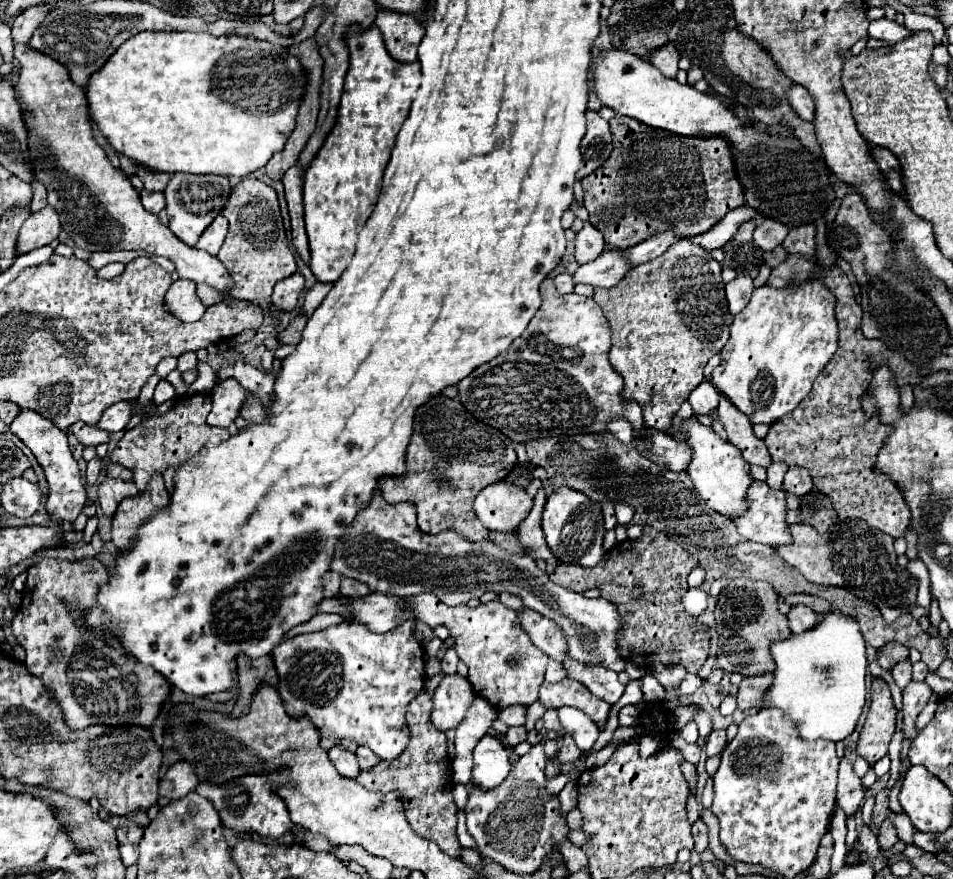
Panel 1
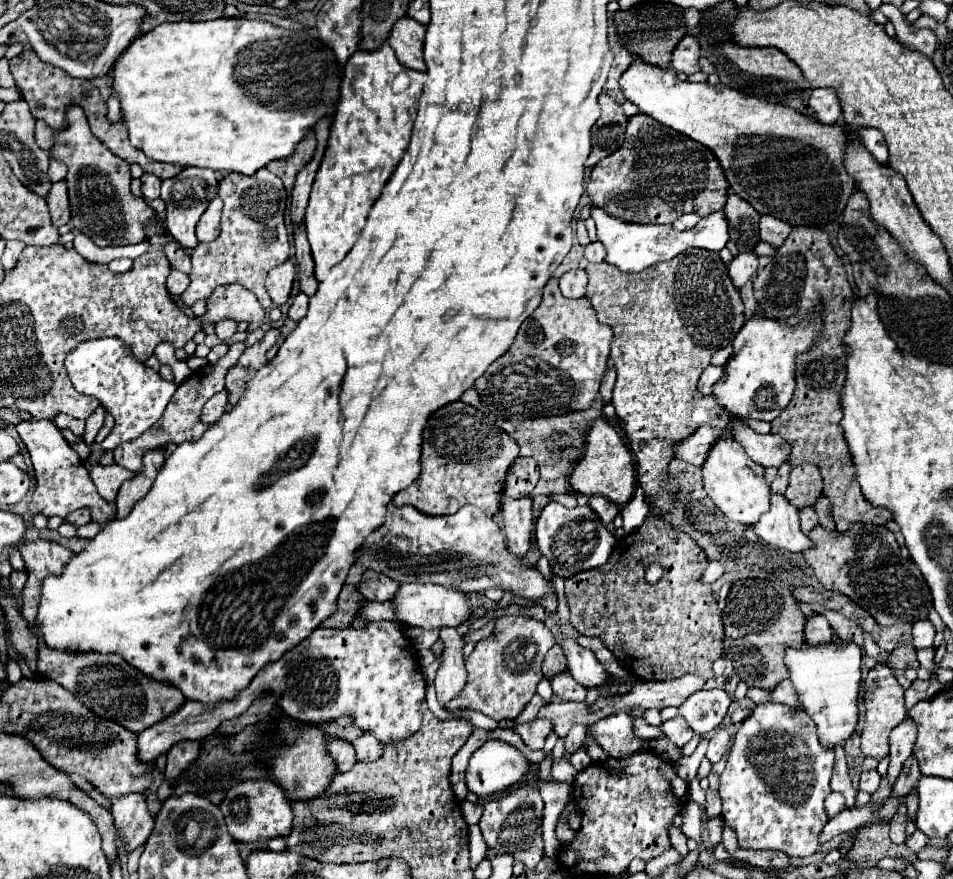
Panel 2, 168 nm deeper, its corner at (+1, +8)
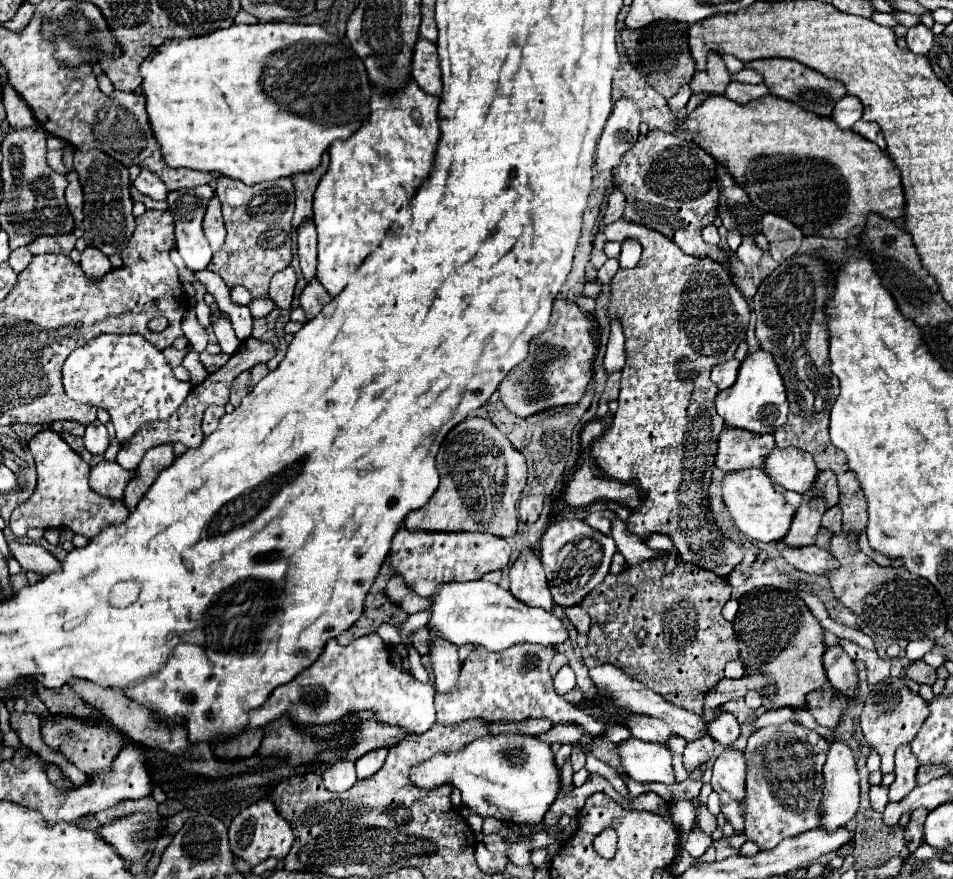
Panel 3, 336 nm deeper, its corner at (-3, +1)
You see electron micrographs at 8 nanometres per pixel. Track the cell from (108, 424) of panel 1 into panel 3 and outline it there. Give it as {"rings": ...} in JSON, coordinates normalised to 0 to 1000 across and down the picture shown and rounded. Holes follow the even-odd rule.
{"rings":[[[100,478],[91,485],[91,491],[87,496],[87,503],[89,503],[89,510],[98,516],[98,519],[106,519],[110,516],[112,507],[114,507],[114,498],[112,498],[112,487]]]}

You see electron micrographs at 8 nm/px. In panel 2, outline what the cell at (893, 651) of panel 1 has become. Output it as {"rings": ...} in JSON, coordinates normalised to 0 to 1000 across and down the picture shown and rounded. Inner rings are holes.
{"rings":[[[943,734],[933,745],[931,757],[937,759],[937,761],[952,761],[952,759],[964,761],[964,752],[962,752],[962,745],[960,745],[960,736],[958,734]],[[952,738],[954,738],[954,743],[952,743]]]}

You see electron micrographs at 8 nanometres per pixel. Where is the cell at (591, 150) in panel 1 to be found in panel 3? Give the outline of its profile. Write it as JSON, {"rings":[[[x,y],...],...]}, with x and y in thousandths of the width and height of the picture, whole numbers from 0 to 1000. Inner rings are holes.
{"rings":[[[650,111],[643,118],[643,127],[639,130],[629,166],[626,166],[626,184],[624,191],[629,196],[641,193],[650,187],[652,177],[664,168],[671,157],[671,123],[660,111]]]}

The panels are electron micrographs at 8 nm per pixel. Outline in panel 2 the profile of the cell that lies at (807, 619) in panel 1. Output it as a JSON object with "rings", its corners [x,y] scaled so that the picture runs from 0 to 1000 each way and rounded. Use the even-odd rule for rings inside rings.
{"rings":[[[855,700],[853,704],[847,704],[845,732],[847,734],[870,734],[870,732],[874,732],[874,716],[864,700]]]}

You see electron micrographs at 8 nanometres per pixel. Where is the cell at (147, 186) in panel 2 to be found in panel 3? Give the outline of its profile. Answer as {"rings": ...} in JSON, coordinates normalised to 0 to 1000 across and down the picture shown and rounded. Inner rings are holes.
{"rings":[[[154,191],[148,193],[148,198],[146,198],[146,203],[140,207],[140,212],[142,212],[148,221],[152,221],[152,223],[156,223],[156,225],[161,225],[161,228],[173,228],[173,225],[175,225],[175,214],[173,214],[173,209],[169,207],[167,200],[163,200],[163,198],[161,198],[158,193],[154,193]]]}

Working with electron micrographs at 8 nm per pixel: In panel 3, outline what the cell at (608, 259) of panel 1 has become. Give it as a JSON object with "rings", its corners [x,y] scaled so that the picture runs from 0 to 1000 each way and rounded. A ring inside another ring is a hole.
{"rings":[[[664,271],[652,275],[652,289],[650,289],[650,300],[652,305],[666,305],[673,296],[673,278]]]}

